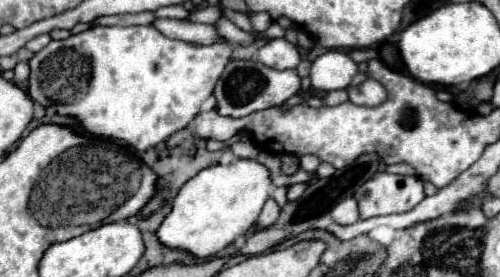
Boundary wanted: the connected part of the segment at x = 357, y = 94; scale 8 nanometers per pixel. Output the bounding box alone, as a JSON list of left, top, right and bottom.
[348,79,386,107]

